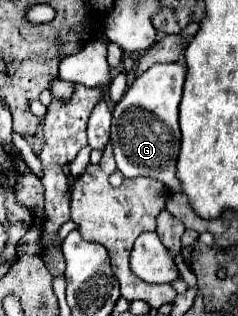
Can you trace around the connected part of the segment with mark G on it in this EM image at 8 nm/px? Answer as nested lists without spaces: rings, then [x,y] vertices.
[[[155,64],[143,72],[113,108],[111,142],[117,168],[125,178],[157,178],[171,194],[181,192],[177,182],[177,154],[181,146],[179,102],[185,80],[185,64]]]

